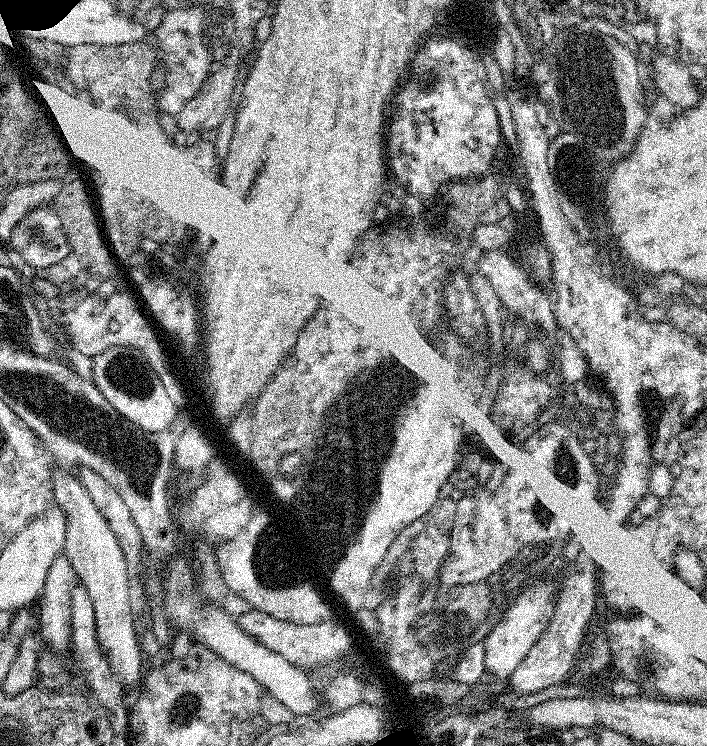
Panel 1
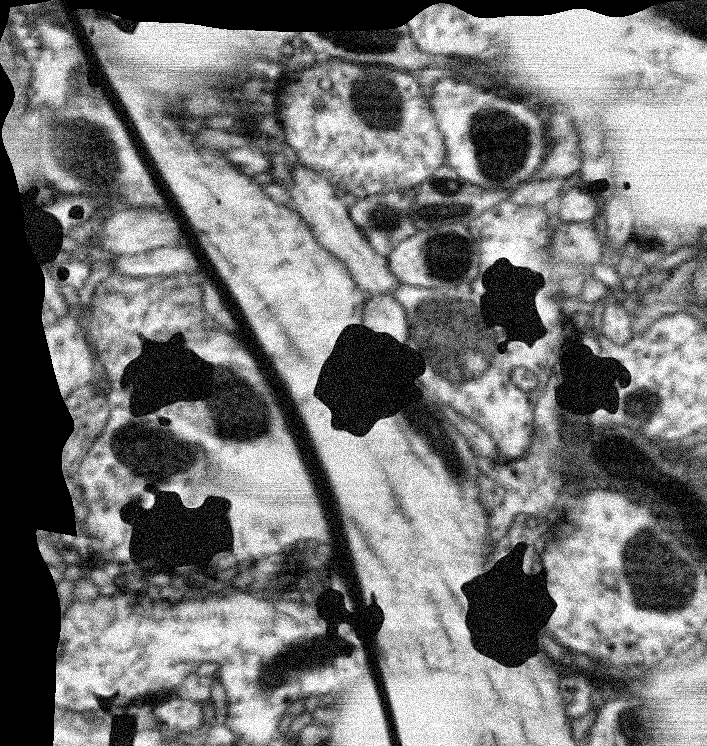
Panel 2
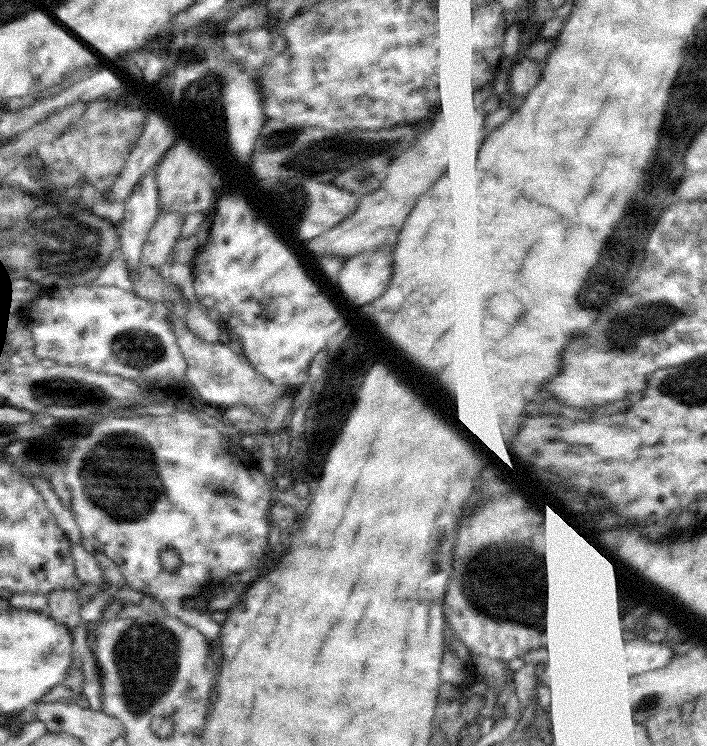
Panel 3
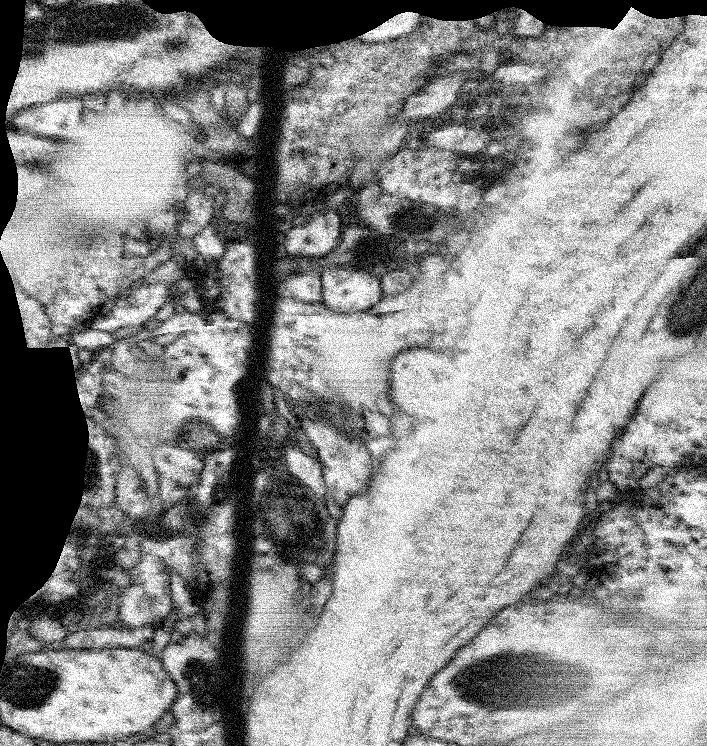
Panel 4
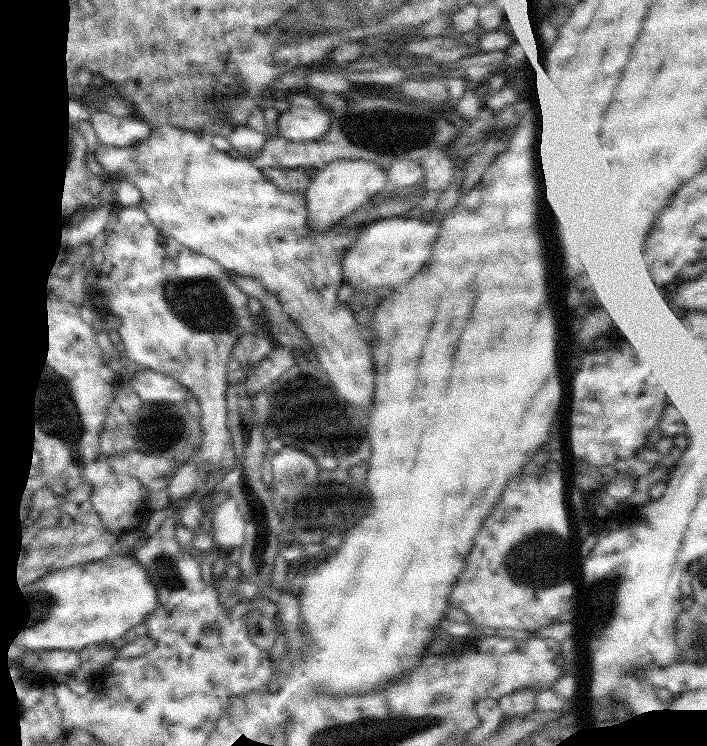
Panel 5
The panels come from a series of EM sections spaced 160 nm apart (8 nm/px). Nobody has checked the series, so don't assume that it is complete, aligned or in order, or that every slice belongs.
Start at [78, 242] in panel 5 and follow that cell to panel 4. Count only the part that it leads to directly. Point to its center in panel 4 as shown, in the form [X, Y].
[148, 299]

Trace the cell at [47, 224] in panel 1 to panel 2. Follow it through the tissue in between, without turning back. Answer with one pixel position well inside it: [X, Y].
[575, 206]

